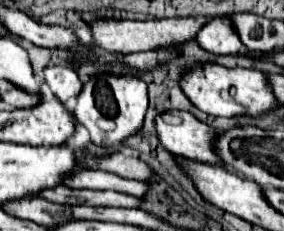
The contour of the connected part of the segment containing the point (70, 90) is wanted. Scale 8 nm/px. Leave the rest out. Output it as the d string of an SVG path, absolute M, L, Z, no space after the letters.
M47 65L45 69L45 81L51 87L51 91L57 95L59 101L67 103L69 99L77 97L81 91L81 81L77 73L63 65Z

